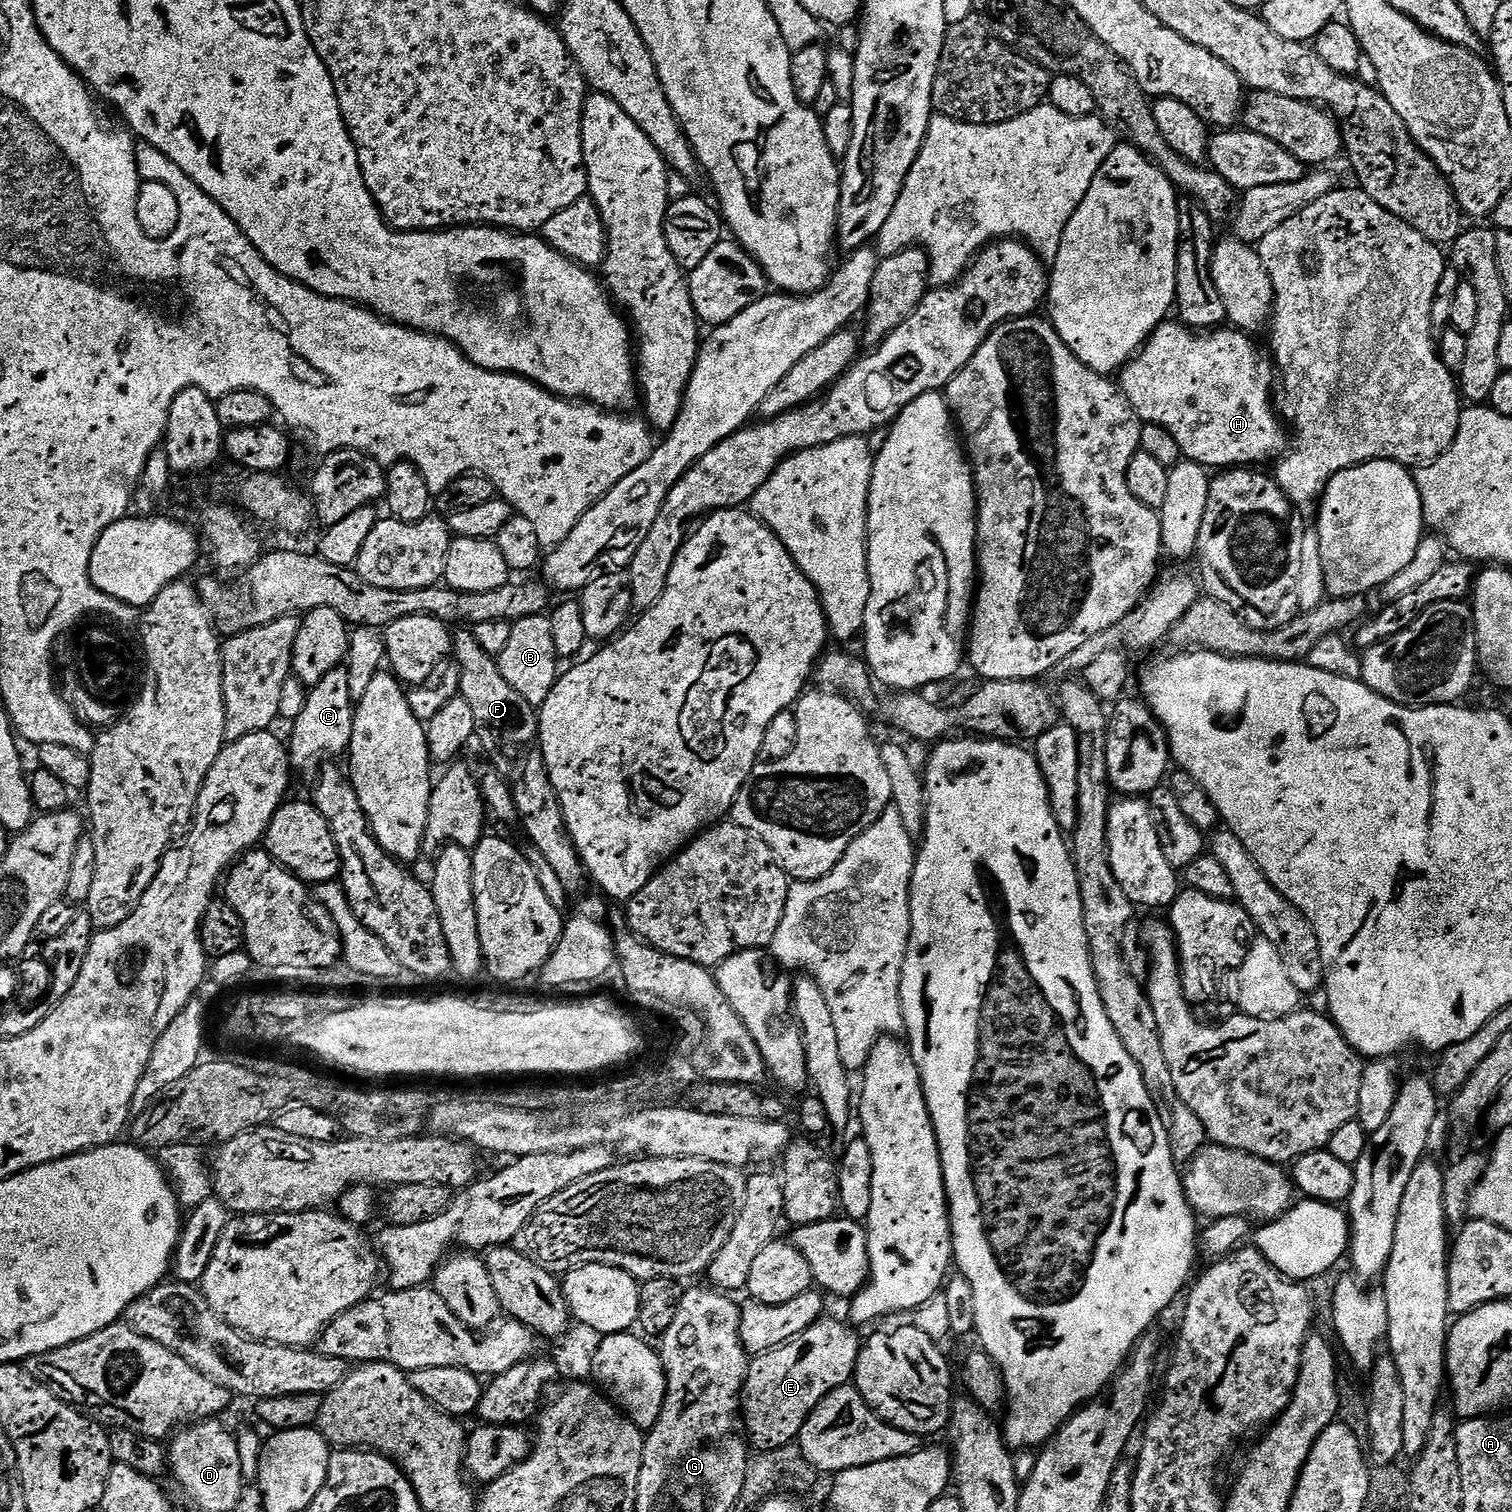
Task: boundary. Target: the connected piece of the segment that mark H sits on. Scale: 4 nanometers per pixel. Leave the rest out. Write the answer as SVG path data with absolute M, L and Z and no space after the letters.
M1165 322L1153 330L1147 344L1120 369L1118 387L1145 425L1161 428L1180 447L1184 460L1192 460L1207 470L1260 466L1263 460L1275 461L1288 451L1290 436L1274 407L1274 388L1272 392L1267 374L1260 369L1256 348L1247 339L1251 340L1232 326L1193 330L1179 322Z

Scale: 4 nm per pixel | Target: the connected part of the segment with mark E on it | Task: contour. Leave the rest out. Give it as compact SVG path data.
M821 1318L806 1330L802 1330L802 1334L790 1338L790 1342L760 1356L751 1357L742 1393L742 1428L748 1431L747 1439L753 1449L768 1452L793 1443L800 1435L804 1420L815 1410L818 1402L822 1402L826 1394L853 1383L862 1336L856 1333L859 1331L851 1323L843 1324L840 1320L828 1319Z

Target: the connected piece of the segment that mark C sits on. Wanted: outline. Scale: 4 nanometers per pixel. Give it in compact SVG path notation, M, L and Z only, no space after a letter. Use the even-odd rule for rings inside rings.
M344 666L330 670L322 682L308 688L308 698L306 706L302 706L302 714L298 714L298 718L290 724L290 763L297 773L315 773L321 762L335 761L347 753L352 744L357 703L358 700L351 696L350 674Z

